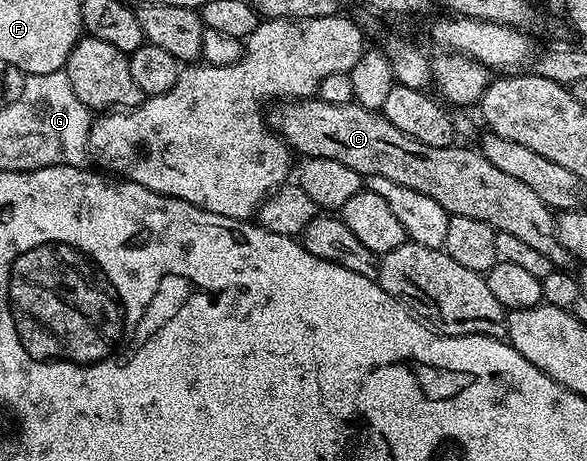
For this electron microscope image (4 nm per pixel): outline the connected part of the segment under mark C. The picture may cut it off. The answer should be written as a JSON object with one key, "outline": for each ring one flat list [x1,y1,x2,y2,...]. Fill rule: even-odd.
{"outline":[[303,98,289,102,278,102,269,109,268,122,273,131,279,133,295,153,303,152,303,157,319,156,320,158,336,158,336,162,344,162,344,166,352,166,364,178,368,176,383,176,392,178,392,182,400,182,412,190,420,190,420,194,428,194,428,198,436,198,440,206,451,216,476,218,480,222,488,222,495,232,513,234,528,246,533,246,555,269,562,270,571,263,570,251,563,246,558,237,558,225,552,209,543,202,529,186,504,174,484,158,481,151,470,148,451,146,424,146,424,142,416,142,416,138,408,138,404,130,396,130,392,122,382,115,381,111,365,108,363,104,333,104,317,98]]}

